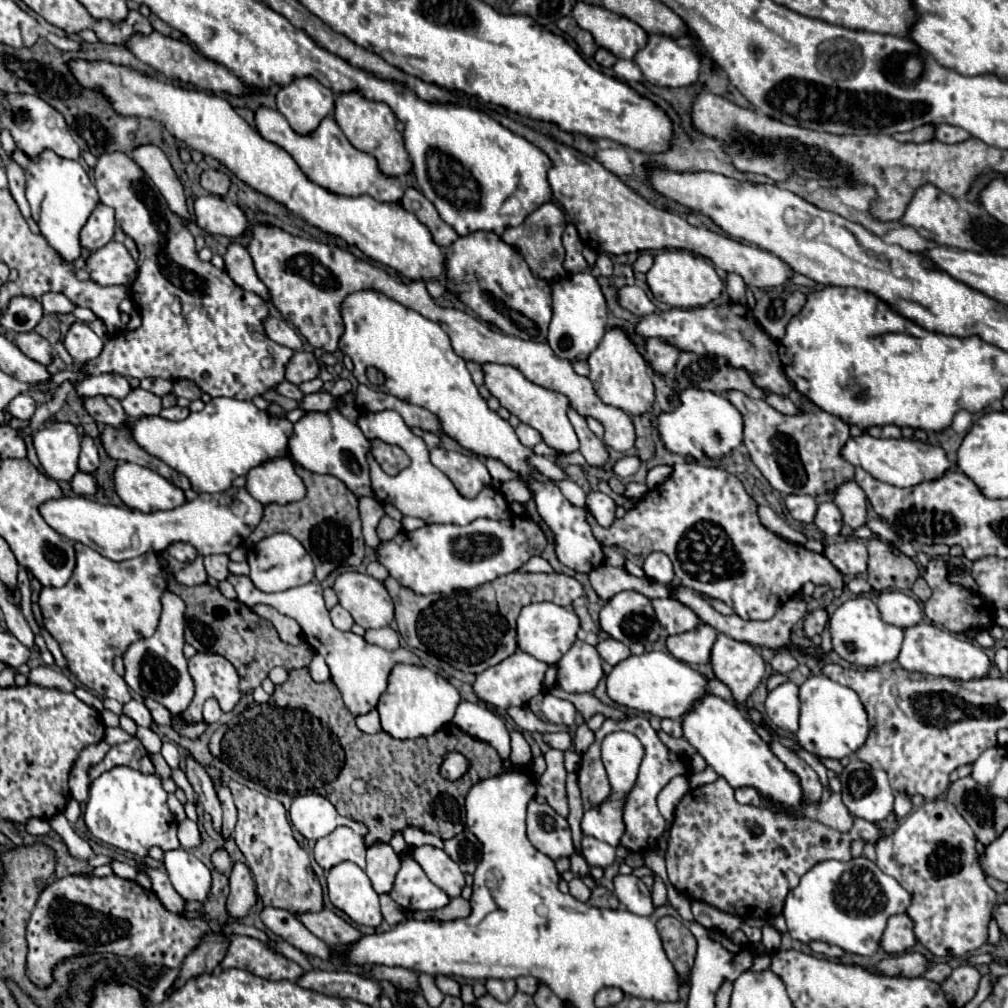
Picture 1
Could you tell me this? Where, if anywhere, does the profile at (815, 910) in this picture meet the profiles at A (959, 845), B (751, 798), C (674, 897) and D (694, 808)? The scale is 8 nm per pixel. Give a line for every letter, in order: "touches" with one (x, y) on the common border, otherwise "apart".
A: touches (898, 883)
B: apart
C: apart
D: touches (807, 871)

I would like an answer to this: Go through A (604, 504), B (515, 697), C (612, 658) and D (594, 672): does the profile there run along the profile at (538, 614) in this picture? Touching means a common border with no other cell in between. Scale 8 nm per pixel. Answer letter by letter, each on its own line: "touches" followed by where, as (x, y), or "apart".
A: apart
B: touches (533, 656)
C: apart
D: touches (568, 650)

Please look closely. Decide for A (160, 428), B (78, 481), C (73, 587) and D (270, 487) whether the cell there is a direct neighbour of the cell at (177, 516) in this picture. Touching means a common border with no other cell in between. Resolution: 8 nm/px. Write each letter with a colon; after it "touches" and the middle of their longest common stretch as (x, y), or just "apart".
A: touches (215, 492)
B: touches (85, 495)
C: touches (109, 557)
D: touches (252, 496)

